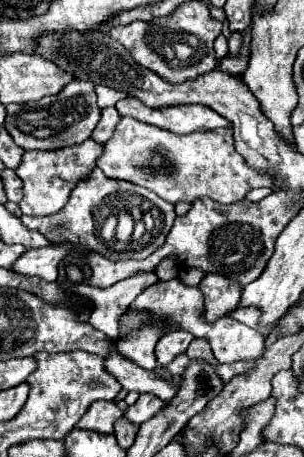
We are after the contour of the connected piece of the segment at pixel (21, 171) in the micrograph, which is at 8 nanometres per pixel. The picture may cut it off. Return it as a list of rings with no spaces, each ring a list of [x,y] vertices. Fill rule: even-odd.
[[[92,139],[56,151],[26,151],[22,163],[16,167],[16,173],[24,181],[24,199],[18,203],[22,213],[40,217],[60,211],[66,205],[70,191],[76,187],[80,179],[84,179],[94,169],[96,159],[100,155],[102,155],[102,143],[96,143]]]

